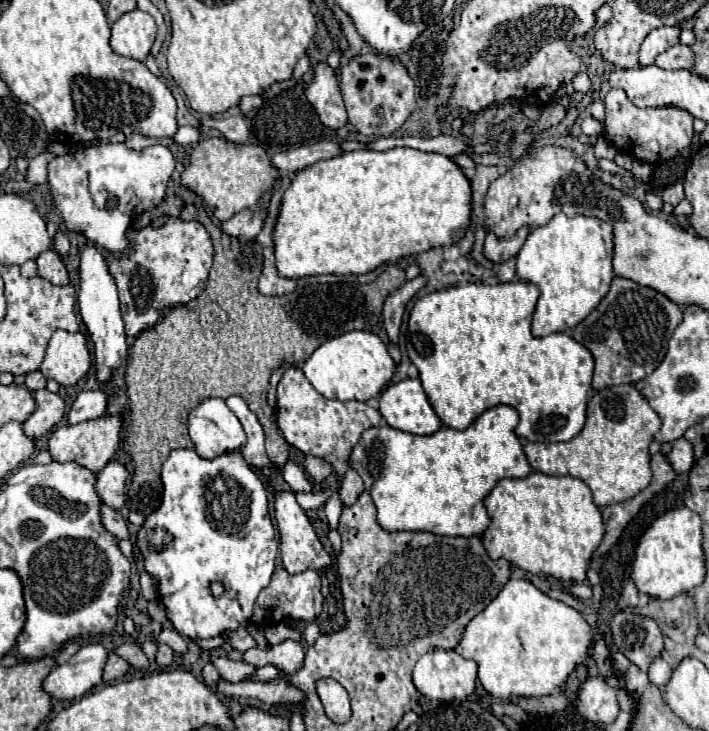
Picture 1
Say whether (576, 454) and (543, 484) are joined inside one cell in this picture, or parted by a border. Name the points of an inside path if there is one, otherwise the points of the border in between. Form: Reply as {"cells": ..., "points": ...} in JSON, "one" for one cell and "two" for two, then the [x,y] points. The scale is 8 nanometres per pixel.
{"cells":"two","points":[[533,471],[553,476],[570,475],[570,477],[577,477],[578,479],[581,479],[592,490],[594,503],[603,510]]}

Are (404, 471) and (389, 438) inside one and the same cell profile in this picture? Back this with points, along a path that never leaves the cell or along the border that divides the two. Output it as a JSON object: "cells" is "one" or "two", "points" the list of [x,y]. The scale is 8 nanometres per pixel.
{"cells":"one","points":[[398,454]]}

